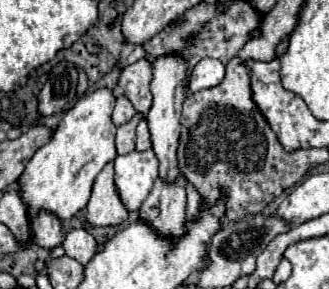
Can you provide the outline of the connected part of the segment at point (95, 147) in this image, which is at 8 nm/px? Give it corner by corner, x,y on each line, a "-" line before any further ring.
97,89
85,93
69,111
65,111
59,127
27,163
21,175
21,197
29,205
31,215
39,209
53,211
59,219
71,219
77,211
85,209
91,187
99,171
117,157
115,151
115,125
111,113
117,95
111,89

